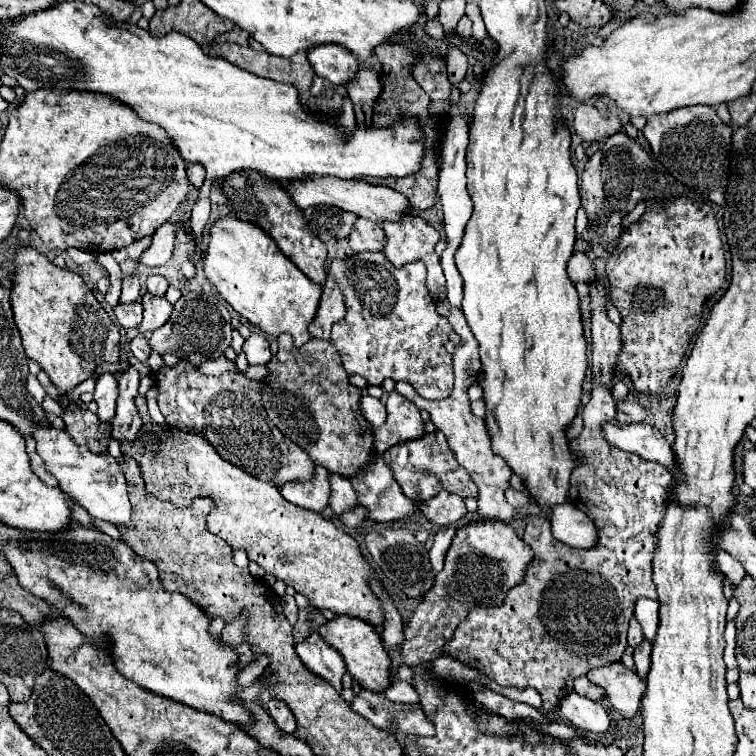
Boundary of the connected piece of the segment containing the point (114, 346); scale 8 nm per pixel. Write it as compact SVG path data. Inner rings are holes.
M21 248L15 264L11 308L25 354L41 364L61 394L75 390L75 386L87 380L107 358L111 364L119 362L119 328L77 272L57 268L33 248Z

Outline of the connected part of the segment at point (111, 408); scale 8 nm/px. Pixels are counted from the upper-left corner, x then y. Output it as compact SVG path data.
M104 373L97 380L97 388L95 388L95 402L99 406L97 416L99 420L105 420L109 424L109 420L113 420L115 416L116 402L118 398L118 380L117 376L112 373Z

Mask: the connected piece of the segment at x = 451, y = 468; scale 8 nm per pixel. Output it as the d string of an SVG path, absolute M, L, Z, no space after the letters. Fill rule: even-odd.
M439 430L433 434L425 434L421 438L409 440L409 442L401 442L385 450L381 456L393 470L393 478L399 482L403 494L413 502L425 502L441 490L453 492L461 496L463 500L467 498L477 500L477 486L473 484L473 480L469 480L469 474L463 472L463 468L457 464L453 450L445 444L445 436Z

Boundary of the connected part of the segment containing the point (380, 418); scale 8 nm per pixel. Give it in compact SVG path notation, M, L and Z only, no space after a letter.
M365 394L361 398L361 412L369 420L369 424L375 426L375 428L381 426L385 422L385 416L387 416L385 414L385 404L379 398L373 398L369 394Z

